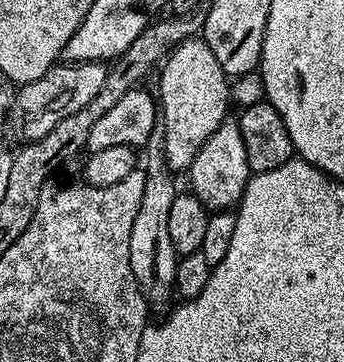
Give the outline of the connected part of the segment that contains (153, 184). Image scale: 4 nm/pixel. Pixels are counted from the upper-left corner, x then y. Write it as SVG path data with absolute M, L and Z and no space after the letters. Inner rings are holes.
M157 120L150 132L149 140L143 147L146 172L144 195L141 198L136 219L133 220L133 230L129 240L130 271L137 280L140 289L145 294L148 303L155 309L165 305L171 294L176 280L176 264L179 255L173 248L169 233L170 206L179 193L173 182L173 172L165 160L165 124Z

